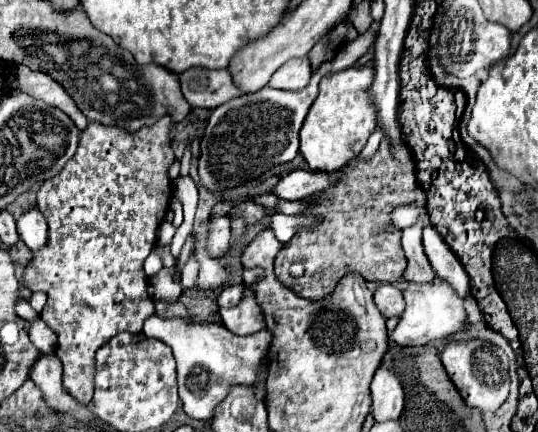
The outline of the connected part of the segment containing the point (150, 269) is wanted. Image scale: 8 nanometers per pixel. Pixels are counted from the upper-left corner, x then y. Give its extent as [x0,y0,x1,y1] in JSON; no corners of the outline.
[145,248,163,278]

